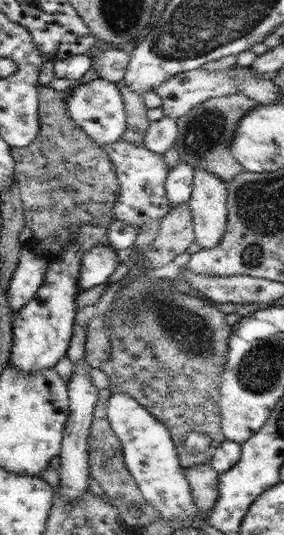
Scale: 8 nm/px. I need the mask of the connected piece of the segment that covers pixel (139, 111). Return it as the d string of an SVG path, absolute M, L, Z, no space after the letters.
M123 79L116 83L119 86L127 116L127 127L122 139L129 143L143 144L144 135L150 121L147 118L147 109L142 94L130 90Z

